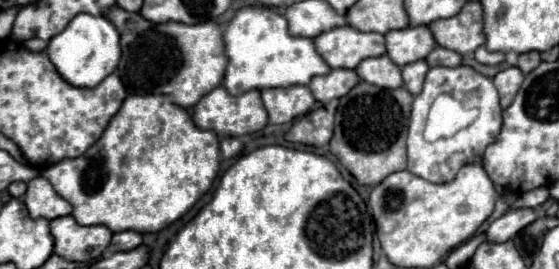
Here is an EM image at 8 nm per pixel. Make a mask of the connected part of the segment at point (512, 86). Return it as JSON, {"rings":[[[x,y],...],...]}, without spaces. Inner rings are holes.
{"rings":[[[506,68],[494,76],[494,84],[498,88],[502,108],[508,108],[512,104],[522,80],[524,80],[524,74],[520,68]]]}

